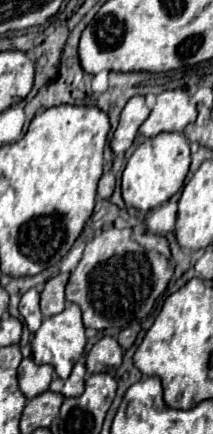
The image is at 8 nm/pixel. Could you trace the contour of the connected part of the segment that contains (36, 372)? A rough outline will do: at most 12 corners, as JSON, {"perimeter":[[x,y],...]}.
{"perimeter":[[24,358],[18,384],[30,400],[48,390],[54,368]]}

